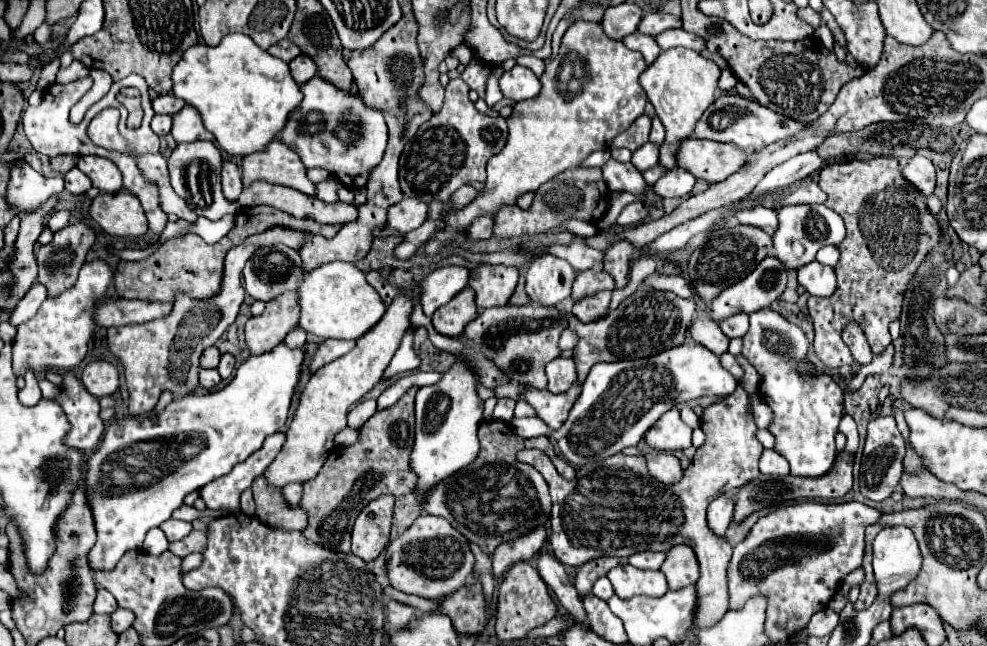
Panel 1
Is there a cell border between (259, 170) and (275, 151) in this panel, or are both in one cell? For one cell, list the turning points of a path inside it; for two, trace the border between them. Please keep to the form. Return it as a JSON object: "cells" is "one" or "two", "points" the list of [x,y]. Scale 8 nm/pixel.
{"cells":"one","points":[[268,162]]}

